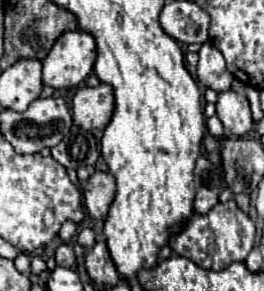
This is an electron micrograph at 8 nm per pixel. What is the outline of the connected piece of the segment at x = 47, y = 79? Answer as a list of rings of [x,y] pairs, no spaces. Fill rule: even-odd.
[[[66,30],[44,58],[42,82],[56,90],[78,86],[94,68],[96,42],[84,30]]]

